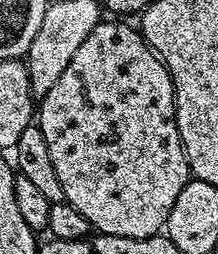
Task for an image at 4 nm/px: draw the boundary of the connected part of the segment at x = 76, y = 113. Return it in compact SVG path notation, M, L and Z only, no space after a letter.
M118 18L103 19L84 38L80 50L76 50L72 62L68 62L64 74L56 81L56 86L48 90L46 96L41 97L36 108L36 123L44 134L44 142L48 142L48 155L52 158L52 167L56 169L56 178L60 178L60 186L64 186L64 201L71 204L80 214L84 214L87 225L95 233L103 236L119 236L120 238L148 238L157 236L163 231L168 222L168 214L172 214L172 206L176 206L176 198L180 190L184 190L186 183L192 179L188 158L184 154L184 146L180 138L180 130L176 126L176 106L174 105L174 83L166 63L161 56L157 56L148 46L141 31L130 24L121 24Z

